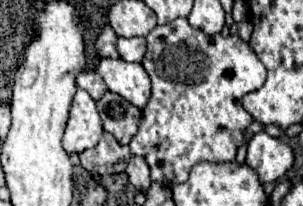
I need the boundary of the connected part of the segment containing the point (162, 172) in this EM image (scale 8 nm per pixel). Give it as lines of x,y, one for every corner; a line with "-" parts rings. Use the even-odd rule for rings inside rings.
178,18
164,26
156,26
148,36
148,50
142,66
152,80
152,96
142,110
142,120
136,136
130,142
130,150
136,156
146,156
152,170
152,180
168,184
168,188
188,180
190,168
198,162
230,162
236,158
238,148
244,144
244,130
250,126
252,116
242,108
240,98
252,90
262,88
266,80
266,68
254,54
248,42
238,34
206,36
200,30
190,28
186,18

